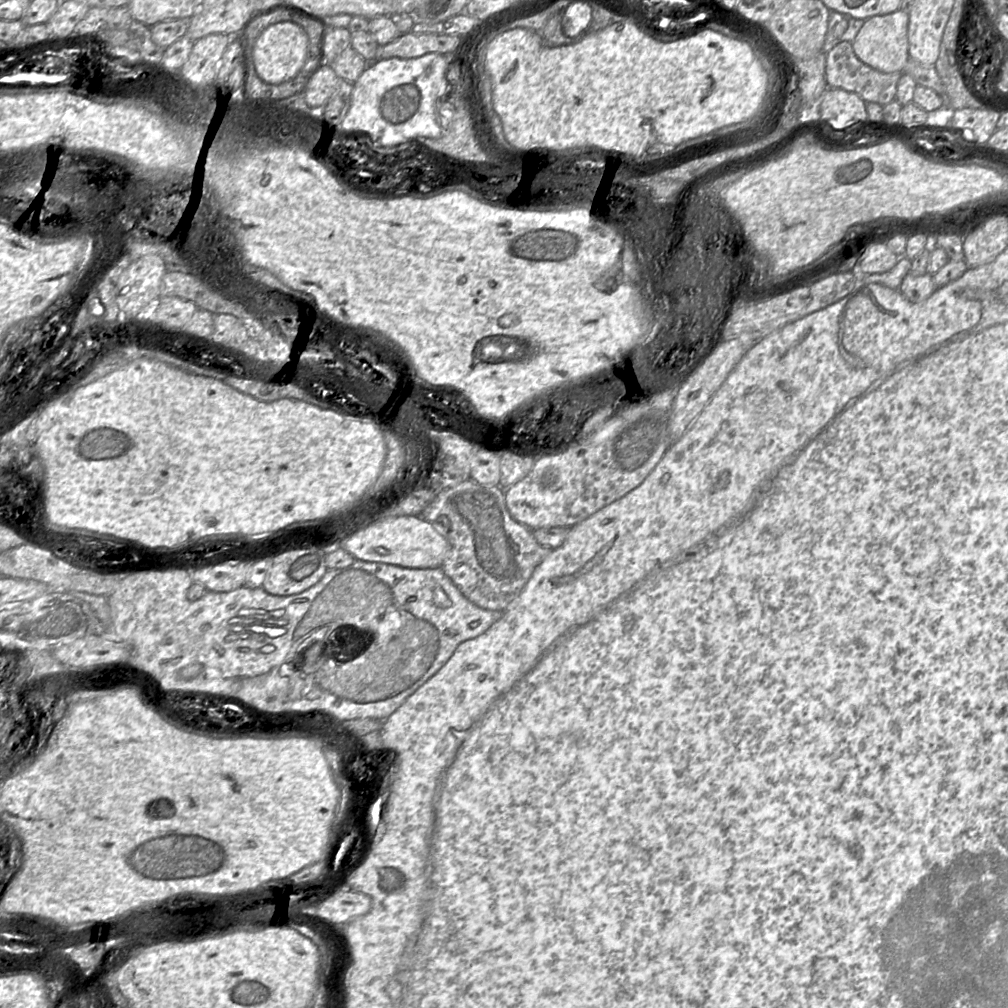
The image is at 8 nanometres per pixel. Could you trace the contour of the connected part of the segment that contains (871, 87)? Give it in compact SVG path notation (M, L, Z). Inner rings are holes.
M842 41L826 54L825 77L828 88L841 88L859 95L866 103L882 106L896 97L897 84L902 72L883 73L864 64L856 56L851 42Z

